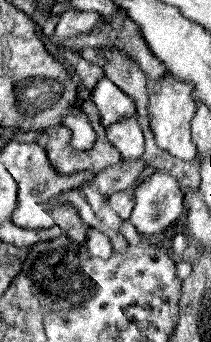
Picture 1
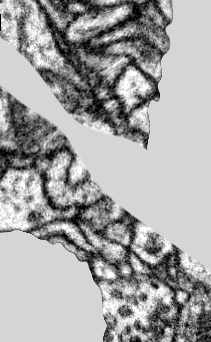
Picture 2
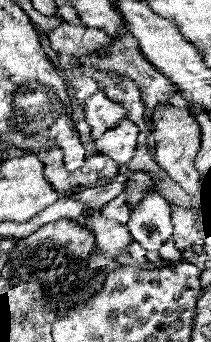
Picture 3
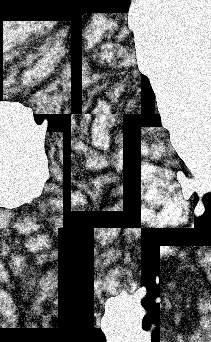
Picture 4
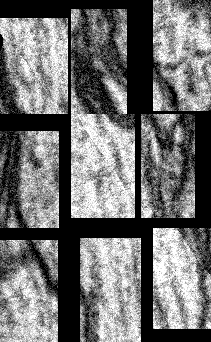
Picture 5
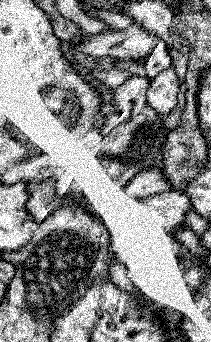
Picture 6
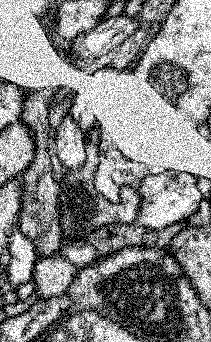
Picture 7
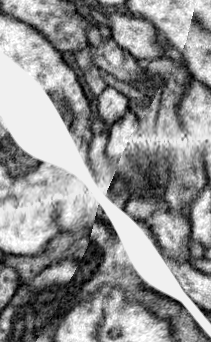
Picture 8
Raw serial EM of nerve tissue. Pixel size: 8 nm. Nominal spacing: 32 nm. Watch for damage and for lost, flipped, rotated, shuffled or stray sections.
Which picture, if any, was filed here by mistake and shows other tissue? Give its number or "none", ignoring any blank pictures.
5

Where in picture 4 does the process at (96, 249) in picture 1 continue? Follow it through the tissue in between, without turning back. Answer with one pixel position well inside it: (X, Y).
(115, 253)

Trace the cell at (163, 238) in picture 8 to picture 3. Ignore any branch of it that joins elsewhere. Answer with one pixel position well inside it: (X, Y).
(111, 236)

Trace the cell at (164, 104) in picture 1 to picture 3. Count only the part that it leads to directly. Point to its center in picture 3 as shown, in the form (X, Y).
(176, 133)

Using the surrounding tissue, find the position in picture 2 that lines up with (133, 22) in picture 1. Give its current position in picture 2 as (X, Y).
(160, 12)

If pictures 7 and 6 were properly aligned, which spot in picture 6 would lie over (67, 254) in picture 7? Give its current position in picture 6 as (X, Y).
(153, 193)

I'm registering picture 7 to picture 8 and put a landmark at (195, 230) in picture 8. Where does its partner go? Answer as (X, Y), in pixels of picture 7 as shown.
(26, 275)

